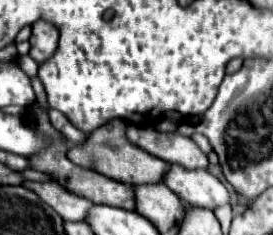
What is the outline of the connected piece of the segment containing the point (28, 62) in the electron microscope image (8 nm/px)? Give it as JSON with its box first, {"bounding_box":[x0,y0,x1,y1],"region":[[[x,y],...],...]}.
{"bounding_box":[17,55,39,77],"region":[[[19,55],[19,57],[17,57],[17,63],[19,63],[19,67],[23,67],[23,71],[25,71],[29,77],[35,77],[35,75],[37,75],[39,63],[37,63],[33,57],[29,57],[29,55]]]}

